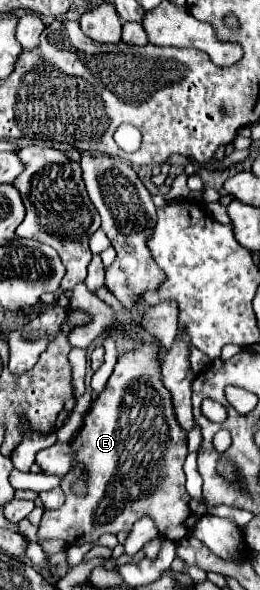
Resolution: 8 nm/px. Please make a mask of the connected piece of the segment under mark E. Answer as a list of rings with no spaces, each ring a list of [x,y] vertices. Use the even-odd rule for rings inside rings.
[[[143,345],[133,353],[127,353],[117,359],[115,371],[109,377],[103,393],[97,395],[93,407],[83,417],[83,427],[79,435],[73,439],[73,449],[77,451],[77,461],[85,463],[85,469],[71,469],[61,483],[65,493],[65,503],[55,511],[45,511],[39,523],[37,539],[49,541],[59,539],[67,545],[79,543],[97,543],[105,533],[121,533],[131,531],[133,523],[141,515],[151,515],[159,533],[171,541],[179,541],[187,537],[197,521],[205,513],[205,507],[199,505],[199,515],[193,513],[193,501],[185,489],[185,473],[183,461],[187,457],[187,435],[175,421],[171,395],[161,385],[161,367],[157,361],[157,347]],[[85,477],[85,493],[79,497],[73,491],[73,483]]]

